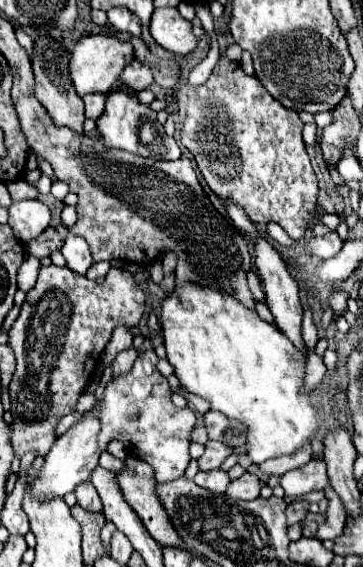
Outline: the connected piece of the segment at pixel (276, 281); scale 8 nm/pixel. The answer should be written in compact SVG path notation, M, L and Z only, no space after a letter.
M221 199L221 203L223 203L223 207L227 209L231 221L233 221L241 231L247 231L247 233L253 237L253 241L255 241L255 267L257 267L257 273L259 273L259 277L261 277L261 283L263 283L263 289L265 289L265 295L267 295L267 303L269 303L269 309L271 309L271 313L273 313L273 317L275 317L277 327L279 327L293 343L297 343L297 347L301 347L301 351L305 351L305 343L303 343L303 339L301 339L303 307L301 307L301 303L299 303L297 283L295 283L295 279L289 275L285 261L283 261L281 255L273 249L273 245L271 245L265 237L261 237L257 225L249 219L249 215L247 215L245 211L241 211L241 207L239 207L237 203L233 203L231 199Z

